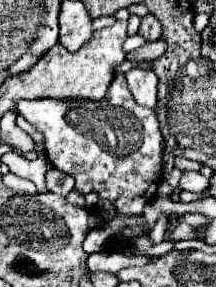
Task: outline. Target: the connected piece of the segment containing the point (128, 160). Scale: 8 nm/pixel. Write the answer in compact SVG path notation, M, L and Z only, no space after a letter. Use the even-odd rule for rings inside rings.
M125 75L113 79L109 95L101 101L21 99L17 113L43 133L47 159L53 167L73 175L75 187L83 195L97 191L101 199L109 199L125 215L141 215L143 207L155 199L165 139L157 113L133 101ZM117 109L125 111L117 117Z

